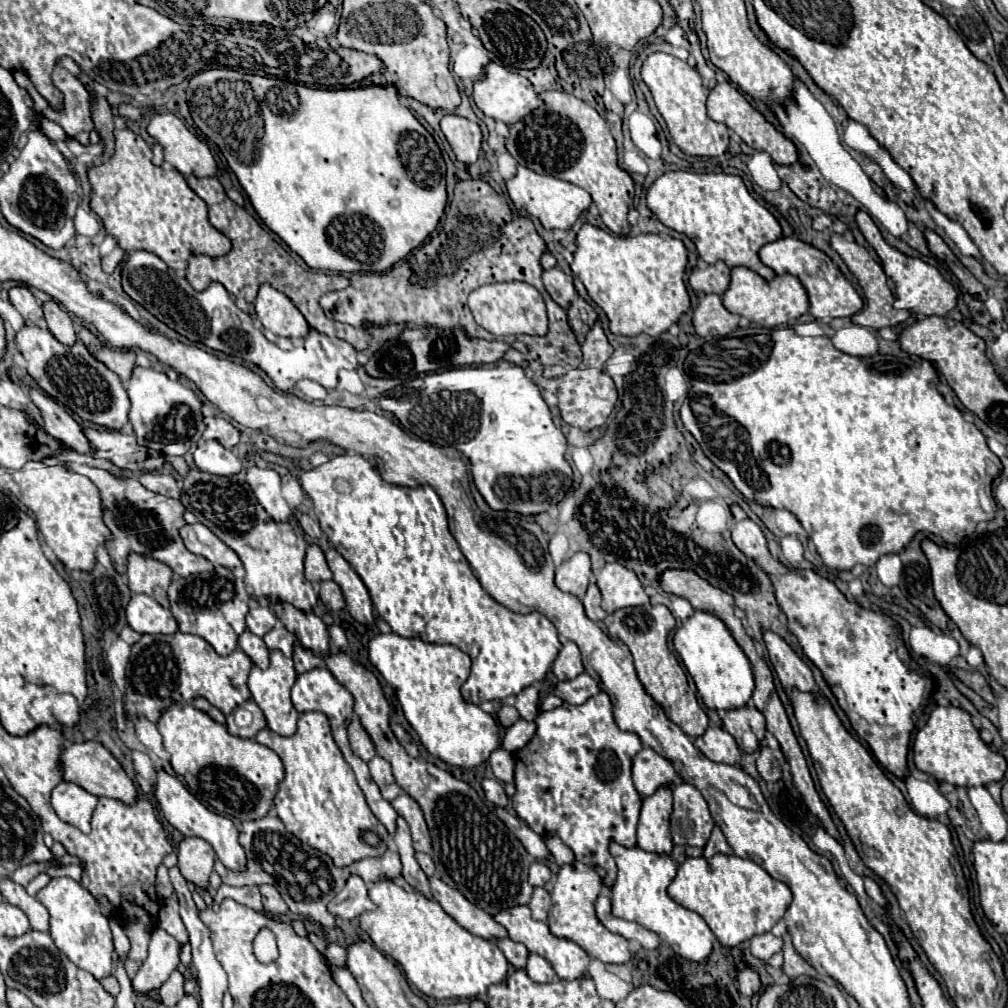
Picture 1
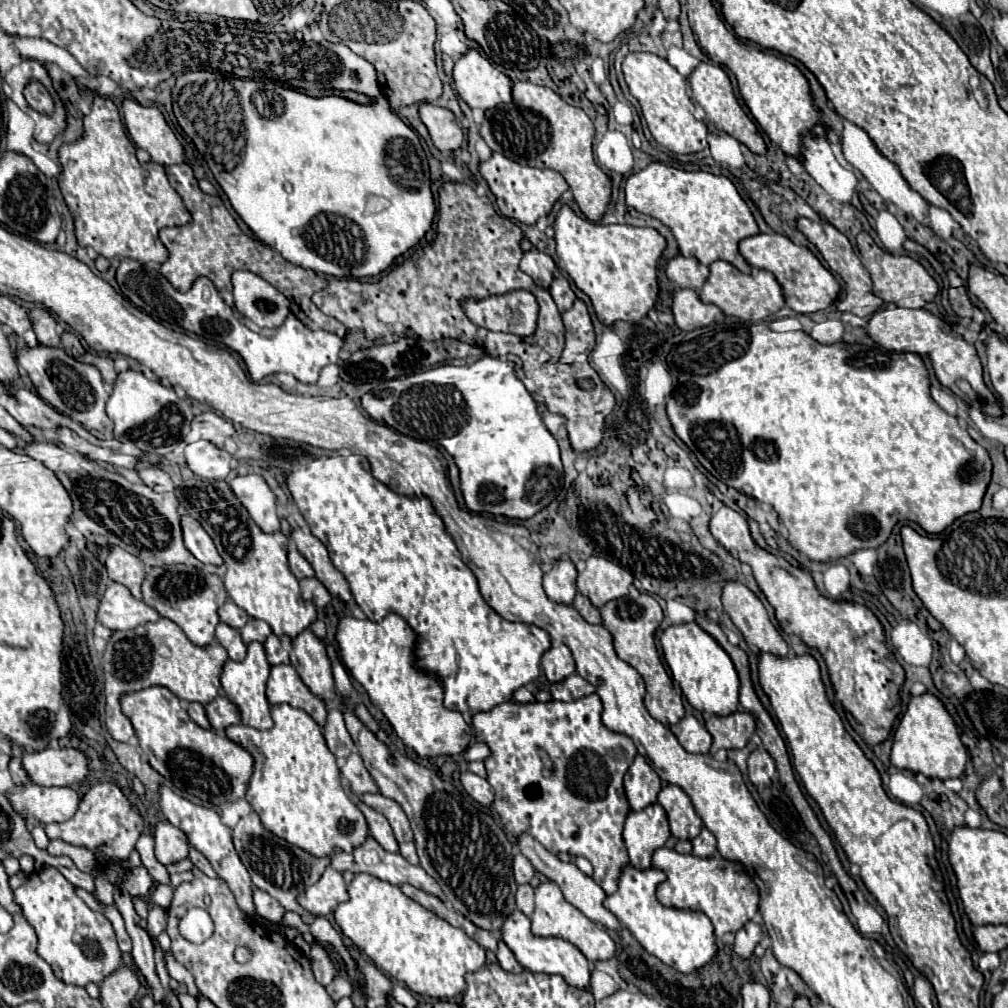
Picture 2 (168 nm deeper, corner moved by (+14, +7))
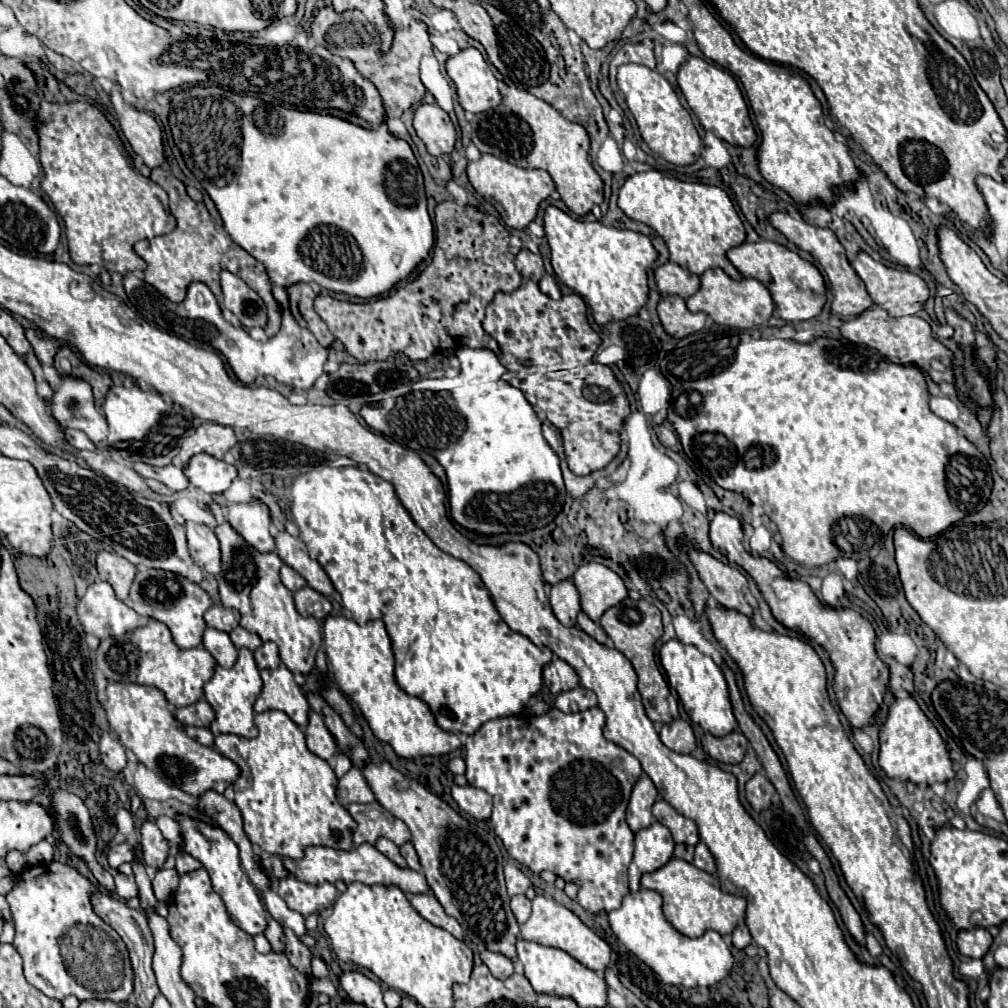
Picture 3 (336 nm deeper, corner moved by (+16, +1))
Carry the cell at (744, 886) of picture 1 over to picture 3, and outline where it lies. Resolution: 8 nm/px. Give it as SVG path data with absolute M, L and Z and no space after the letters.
M672 858L662 868L648 872L640 880L642 888L650 888L662 894L664 898L664 916L666 920L682 934L696 938L702 936L704 930L716 930L720 936L732 934L740 920L746 914L746 900L742 896L728 894L720 888L716 876L696 868L686 860Z

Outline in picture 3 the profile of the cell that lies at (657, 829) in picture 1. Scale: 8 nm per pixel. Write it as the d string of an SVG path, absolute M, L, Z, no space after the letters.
M654 822L634 834L634 858L628 868L630 878L630 890L636 892L640 888L640 876L646 872L654 872L662 864L666 864L672 858L674 840L670 830Z

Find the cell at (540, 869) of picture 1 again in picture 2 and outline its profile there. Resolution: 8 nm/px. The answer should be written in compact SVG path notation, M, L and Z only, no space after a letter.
M516 854L514 856L514 880L516 880L516 884L528 884L532 876L534 876L534 868L532 868L530 860L522 854Z

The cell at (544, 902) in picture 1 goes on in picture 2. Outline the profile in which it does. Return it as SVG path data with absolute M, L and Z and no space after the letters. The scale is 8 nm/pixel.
M530 884L518 886L516 906L518 906L518 910L524 912L526 916L532 916L532 912L534 912L534 890L532 890Z

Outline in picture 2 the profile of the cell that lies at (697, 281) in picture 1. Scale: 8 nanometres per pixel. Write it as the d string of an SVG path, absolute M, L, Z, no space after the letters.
M682 254L674 256L666 264L666 276L676 288L690 288L698 292L706 282L708 274L710 274L708 266L700 264L696 258L686 258Z

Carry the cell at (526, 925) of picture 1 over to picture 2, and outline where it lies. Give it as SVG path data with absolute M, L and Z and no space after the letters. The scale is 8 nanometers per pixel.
M520 910L512 912L512 916L506 918L502 926L502 940L508 944L508 948L514 952L516 960L524 966L524 970L538 972L538 974L558 974L562 976L570 986L576 988L590 988L590 962L586 956L570 942L562 938L538 938L530 932L530 920Z

